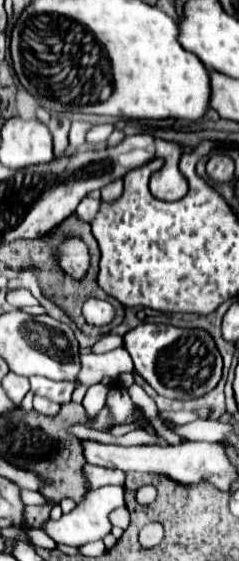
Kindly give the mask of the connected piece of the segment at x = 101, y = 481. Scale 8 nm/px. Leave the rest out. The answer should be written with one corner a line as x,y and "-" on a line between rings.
88,464
88,480
92,480
92,488
100,488
106,484
119,484
124,487
125,474
120,470
108,470
108,468

